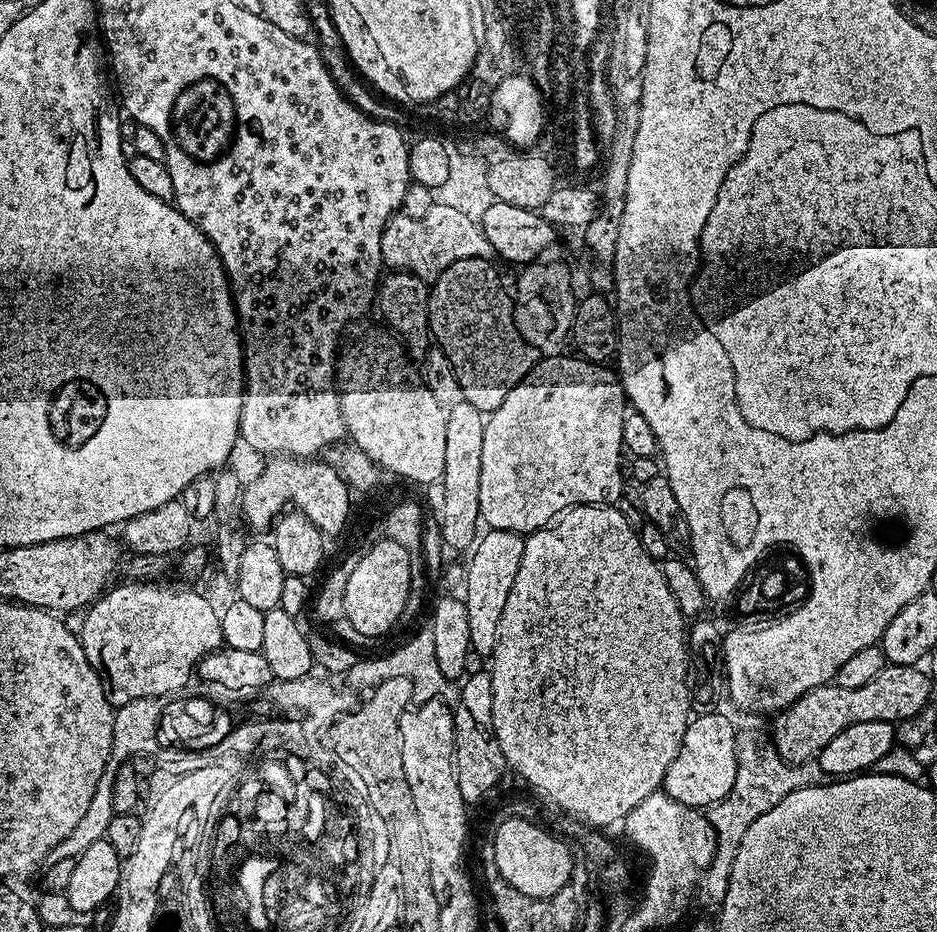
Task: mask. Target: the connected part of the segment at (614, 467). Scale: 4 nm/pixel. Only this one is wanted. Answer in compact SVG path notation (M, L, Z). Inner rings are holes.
M571 355L544 356L528 377L506 394L506 402L485 419L478 502L480 519L489 529L531 534L548 527L570 508L583 504L615 505L624 492L620 456L625 455L622 418L626 397L619 375L611 367Z

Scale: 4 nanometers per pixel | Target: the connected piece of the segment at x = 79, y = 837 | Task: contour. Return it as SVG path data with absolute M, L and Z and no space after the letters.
M151 696L150 698L134 699L133 702L119 705L115 709L114 742L112 743L111 757L108 759L102 778L99 779L98 788L94 792L94 798L90 800L85 817L60 843L59 849L63 851L64 856L76 859L85 852L88 846L92 846L94 842L105 837L107 828L115 816L113 794L114 780L118 776L118 771L136 755L156 755L162 749L162 742L158 738L160 724L162 718L164 720L167 707L170 706L172 700L172 696Z

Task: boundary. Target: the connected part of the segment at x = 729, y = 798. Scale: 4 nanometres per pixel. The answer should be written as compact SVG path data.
M744 730L737 731L734 786L730 786L730 794L726 794L726 798L719 800L706 812L711 831L714 833L714 851L702 876L702 892L704 888L713 906L724 903L734 860L738 858L738 846L742 846L742 838L746 835L746 830L750 830L753 822L758 822L762 814L774 810L774 806L778 806L778 802L782 802L786 794L794 794L794 790L803 788L815 788L825 779L819 763L787 764L775 748L765 748L756 748L750 733Z

